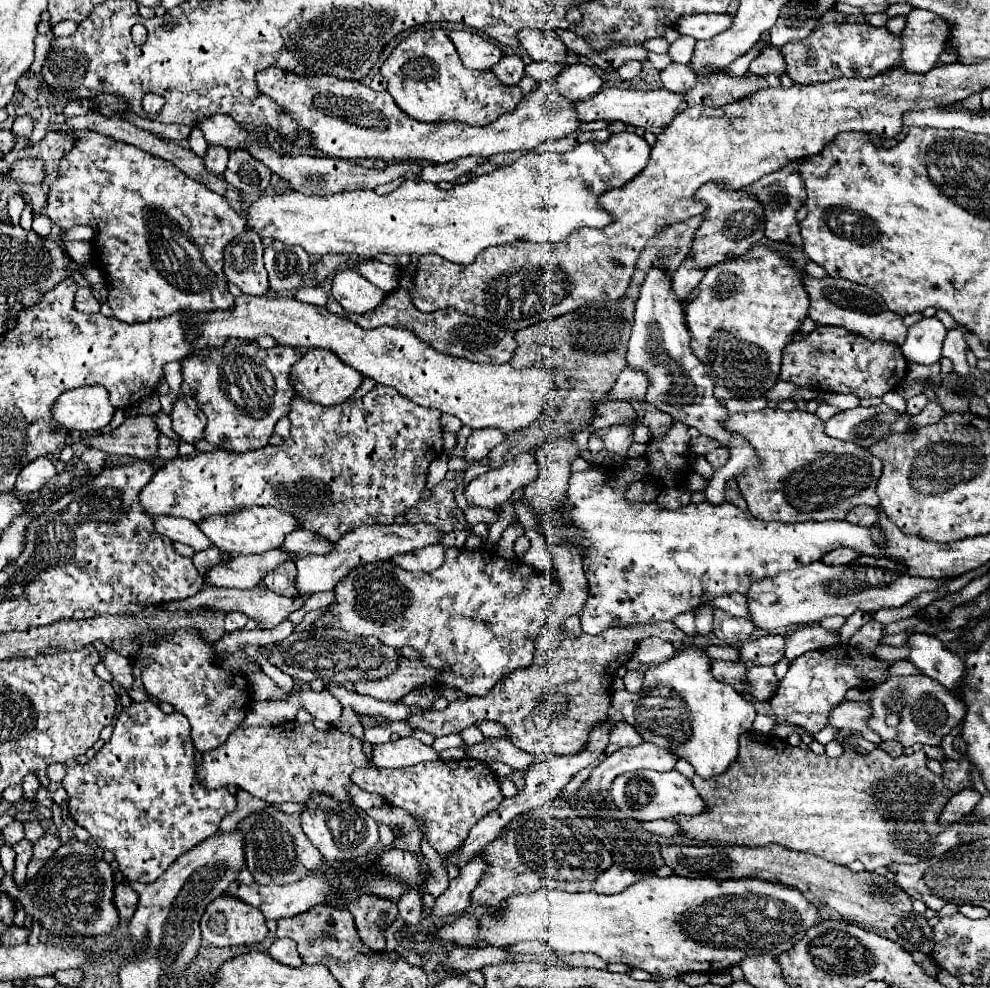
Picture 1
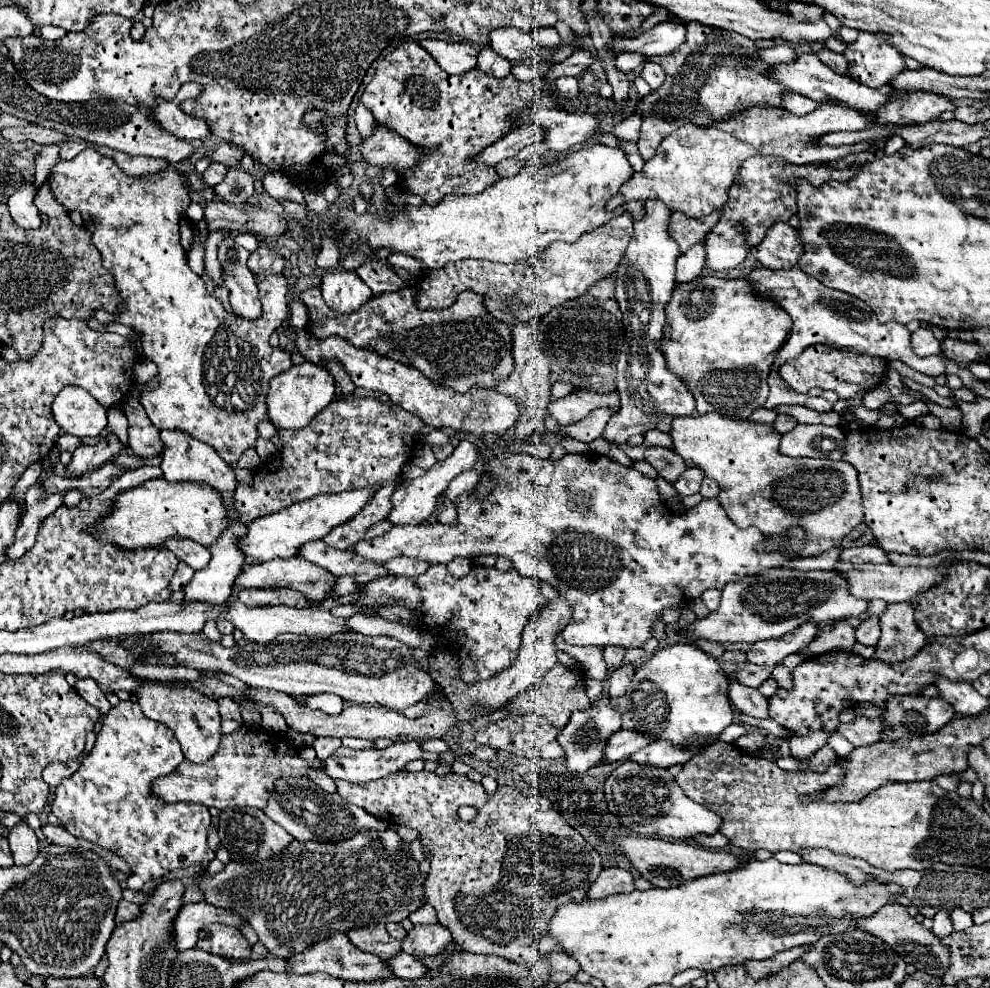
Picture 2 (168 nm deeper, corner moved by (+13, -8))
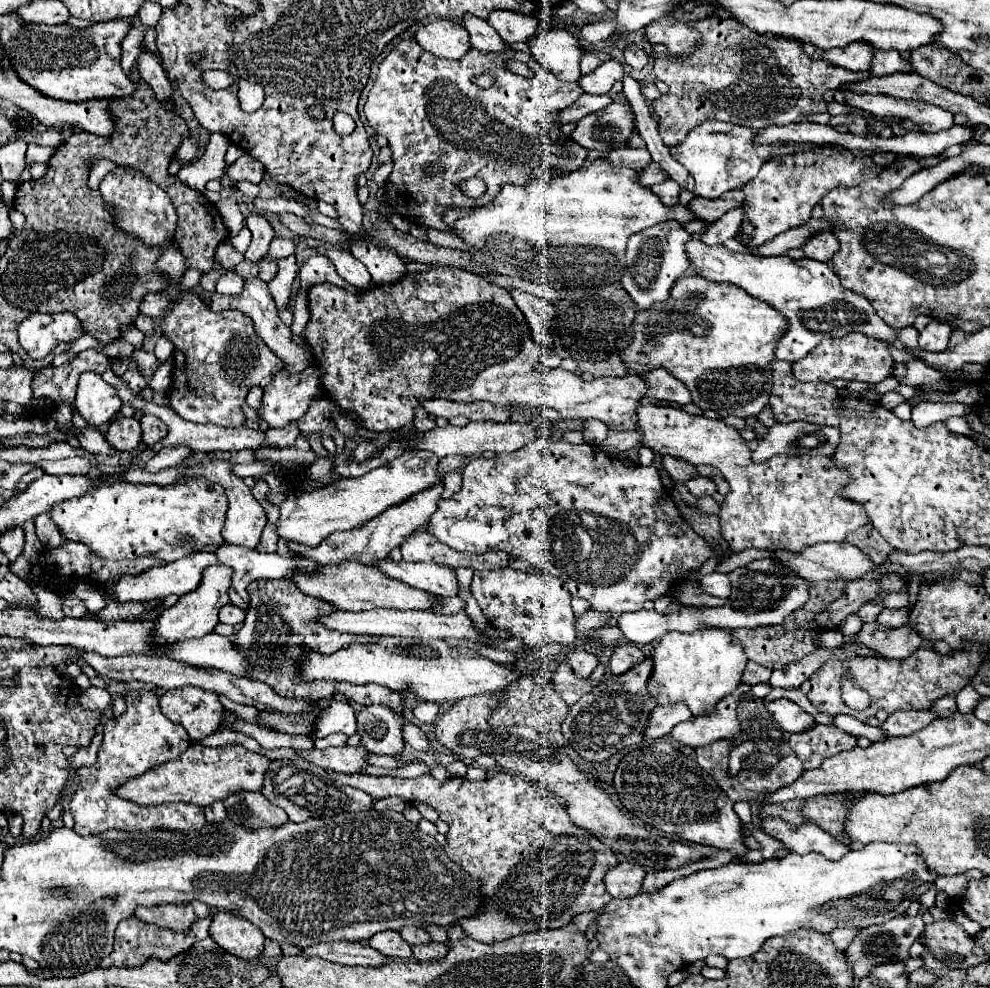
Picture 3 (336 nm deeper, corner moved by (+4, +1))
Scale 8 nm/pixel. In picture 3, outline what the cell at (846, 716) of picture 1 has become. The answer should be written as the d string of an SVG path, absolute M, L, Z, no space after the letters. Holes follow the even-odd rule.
M930 710L926 712L894 712L888 716L886 724L882 726L882 730L890 736L910 736L920 728L926 728L932 720L936 720L938 716Z

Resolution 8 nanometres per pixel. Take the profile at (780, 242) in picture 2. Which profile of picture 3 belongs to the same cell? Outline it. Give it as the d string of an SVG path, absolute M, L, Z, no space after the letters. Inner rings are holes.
M824 232L824 236L812 236L808 244L804 246L804 254L812 260L830 264L832 256L840 250L840 242L832 232Z

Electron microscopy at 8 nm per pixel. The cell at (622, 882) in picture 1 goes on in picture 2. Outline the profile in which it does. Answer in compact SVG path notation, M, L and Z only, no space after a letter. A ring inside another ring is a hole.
M609 867L609 869L603 869L601 875L593 881L587 897L589 899L603 899L603 897L617 895L617 893L629 893L633 889L635 889L633 875L627 869Z

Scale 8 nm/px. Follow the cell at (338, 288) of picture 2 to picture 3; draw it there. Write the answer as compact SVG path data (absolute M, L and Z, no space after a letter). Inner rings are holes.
M330 248L326 252L326 256L332 260L332 264L336 266L338 274L352 286L360 288L360 290L368 290L372 286L372 276L368 274L368 268L356 260L348 250L340 250L340 248Z

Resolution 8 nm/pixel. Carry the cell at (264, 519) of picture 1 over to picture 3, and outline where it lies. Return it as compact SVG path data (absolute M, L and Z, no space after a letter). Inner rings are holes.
M404 452L402 456L376 470L370 470L360 478L342 478L314 492L292 494L286 498L286 502L280 504L282 516L278 520L278 536L282 536L286 542L294 540L314 548L316 544L320 544L320 540L328 538L334 532L360 528L384 510L440 484L442 472L438 470L438 464L440 458L432 456L432 452Z

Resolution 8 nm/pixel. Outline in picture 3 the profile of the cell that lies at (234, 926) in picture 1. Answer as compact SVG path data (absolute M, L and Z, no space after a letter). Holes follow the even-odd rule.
M216 912L212 916L210 936L226 952L244 960L256 960L264 950L264 934L260 928L236 914Z

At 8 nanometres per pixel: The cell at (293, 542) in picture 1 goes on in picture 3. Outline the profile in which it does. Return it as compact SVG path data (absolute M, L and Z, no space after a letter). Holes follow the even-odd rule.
M392 558L380 564L380 570L396 580L438 596L458 596L460 584L456 578L456 570L436 562L394 562Z

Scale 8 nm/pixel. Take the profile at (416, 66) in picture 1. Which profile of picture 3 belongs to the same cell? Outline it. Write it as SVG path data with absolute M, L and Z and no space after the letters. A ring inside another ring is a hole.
M414 38L398 42L396 48L380 64L378 78L372 90L368 92L368 100L364 104L368 124L378 134L388 138L388 146L392 150L394 170L386 182L388 192L386 202L392 206L392 214L398 214L408 222L420 220L428 228L436 228L440 232L450 232L450 226L444 224L442 220L444 212L450 206L452 208L484 206L488 200L494 200L494 196L500 192L504 184L524 186L544 176L546 172L562 174L584 168L588 150L576 144L570 136L562 134L558 126L558 114L564 108L572 106L580 96L582 88L578 82L556 80L556 76L552 76L552 72L548 72L542 64L536 64L536 60L528 56L528 52L518 52L512 48L506 48L502 52L480 52L476 48L470 48L466 56L462 56L460 60L448 60L432 56L424 48L420 48L420 44L416 44ZM506 60L526 62L534 70L534 78L526 80L508 72L504 68ZM476 74L494 74L496 84L488 90L480 90L476 84L472 84L472 78ZM432 162L442 162L446 166L444 172L436 176L426 176L424 166ZM472 176L482 178L488 186L482 198L466 198L456 186L458 182Z

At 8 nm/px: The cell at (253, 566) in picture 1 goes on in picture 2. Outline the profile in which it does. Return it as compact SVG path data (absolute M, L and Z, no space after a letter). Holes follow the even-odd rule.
M291 557L291 559L271 559L271 561L263 561L257 565L243 565L241 573L237 575L233 587L235 589L255 589L255 587L291 587L291 589L299 589L301 593L305 593L305 597L309 601L323 601L325 593L331 591L335 585L335 577L331 573L327 573L325 569L303 561L301 557Z

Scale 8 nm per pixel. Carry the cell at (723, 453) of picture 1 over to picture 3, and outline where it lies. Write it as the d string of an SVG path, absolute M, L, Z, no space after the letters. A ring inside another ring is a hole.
M696 476L692 480L686 482L686 488L690 490L692 496L696 498L702 498L702 496L714 496L716 494L716 488L714 488L714 482L704 478L704 476Z

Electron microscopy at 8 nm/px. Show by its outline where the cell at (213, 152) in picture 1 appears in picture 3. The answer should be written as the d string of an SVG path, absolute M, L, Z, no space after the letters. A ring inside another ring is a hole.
M240 156L232 166L228 166L228 176L232 182L252 182L252 184L260 184L262 176L264 176L264 166L254 158L254 156Z

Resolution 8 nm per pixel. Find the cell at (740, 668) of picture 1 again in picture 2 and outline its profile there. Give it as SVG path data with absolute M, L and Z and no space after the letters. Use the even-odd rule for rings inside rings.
M729 681L729 689L727 689L727 697L729 701L745 715L751 717L759 717L759 719L767 719L767 699L751 687L745 687L737 681Z

